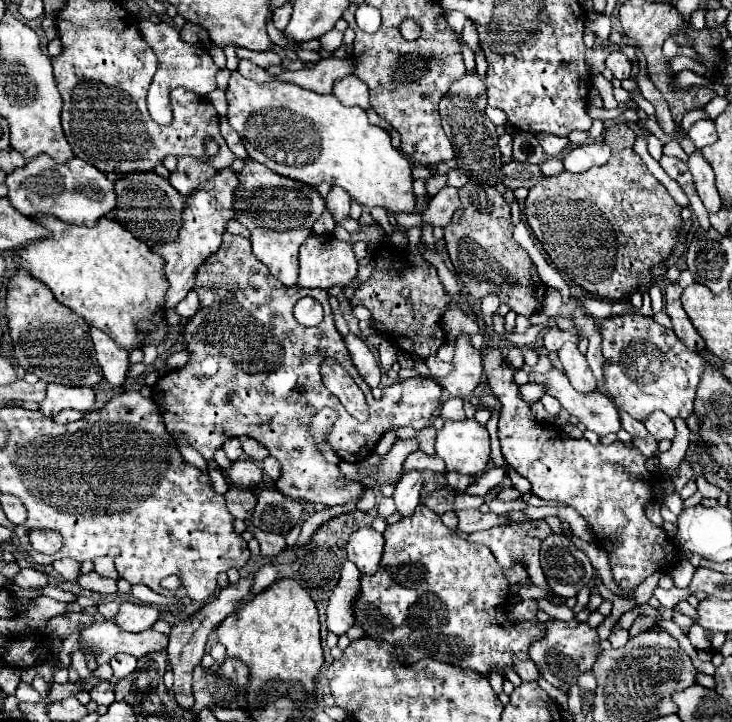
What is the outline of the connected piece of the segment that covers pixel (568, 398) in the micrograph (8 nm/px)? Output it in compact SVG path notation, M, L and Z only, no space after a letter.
M553 368L547 374L531 372L529 380L545 384L547 394L555 396L571 416L575 416L581 424L585 424L587 430L595 432L597 436L607 436L611 432L617 434L621 430L619 412L605 394L577 394L577 390L569 386L567 376L557 368Z

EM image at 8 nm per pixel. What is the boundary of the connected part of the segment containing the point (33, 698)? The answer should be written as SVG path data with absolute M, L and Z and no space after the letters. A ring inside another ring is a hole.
M21 682L21 684L17 686L15 696L17 696L17 700L19 700L19 702L27 703L37 703L37 700L41 698L41 696L35 692L35 688L33 688L31 684L25 684L25 682Z

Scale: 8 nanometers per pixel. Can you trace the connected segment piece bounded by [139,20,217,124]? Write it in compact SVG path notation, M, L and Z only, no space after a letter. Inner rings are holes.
M141 20L139 30L141 30L143 40L151 46L151 50L155 52L155 56L159 60L159 70L153 76L149 96L147 96L149 114L157 124L169 124L173 120L173 112L171 112L171 104L169 104L169 92L177 86L183 86L183 88L193 90L195 94L207 96L209 92L213 92L217 88L217 84L215 84L217 66L215 66L215 62L211 60L211 56L205 48L195 48L195 46L183 42L179 32L167 22L153 24L149 20ZM203 72L209 72L209 80L207 80L207 76L203 78Z

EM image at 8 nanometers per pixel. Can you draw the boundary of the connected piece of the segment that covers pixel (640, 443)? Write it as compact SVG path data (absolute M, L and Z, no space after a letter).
M647 436L645 440L641 440L641 438L635 438L633 440L635 442L635 446L637 446L637 450L645 456L645 458L651 458L651 456L659 456L657 452L657 442L653 442L653 436Z

